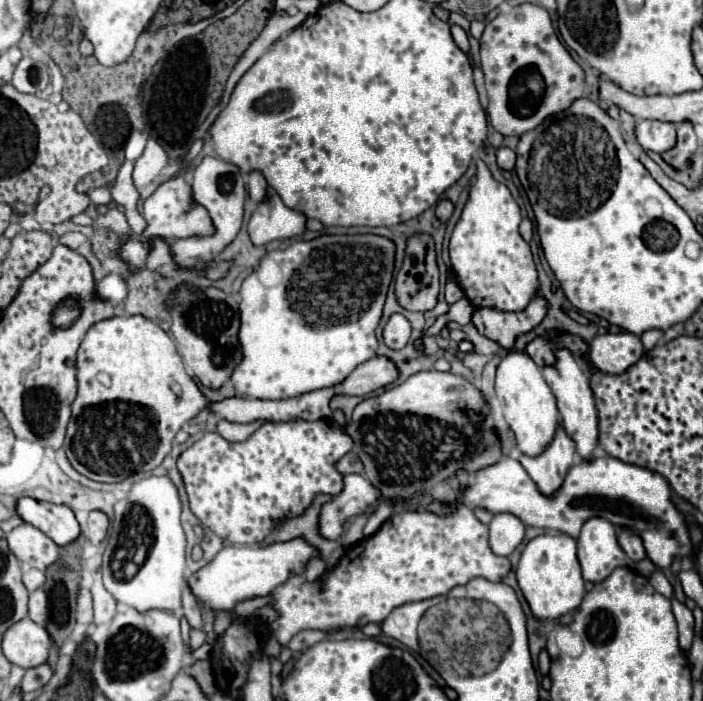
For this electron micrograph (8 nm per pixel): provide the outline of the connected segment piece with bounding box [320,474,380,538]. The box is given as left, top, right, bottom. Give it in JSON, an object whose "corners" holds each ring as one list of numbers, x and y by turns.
{"corners":[[360,474,344,476,344,490,334,496,330,504,322,508,320,514,320,534,326,538,340,538,342,524,356,516,358,512,374,512,374,502,378,498,378,490]]}

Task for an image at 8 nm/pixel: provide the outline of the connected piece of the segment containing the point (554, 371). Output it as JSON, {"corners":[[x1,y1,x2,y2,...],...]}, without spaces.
{"corners":[[558,350,556,358,558,358,556,364,542,368,542,374,558,400,558,410,562,416,564,432,574,440,578,456,582,460,588,460,588,458,592,458,592,452,598,446,598,434,600,434,598,432,598,414,596,414,596,406,594,406,594,394,590,390,588,376,584,374,578,360,568,350]]}

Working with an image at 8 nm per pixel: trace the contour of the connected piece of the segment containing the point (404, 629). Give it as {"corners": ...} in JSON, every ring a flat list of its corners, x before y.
{"corners":[[430,598,430,600,422,600,422,602,408,602,408,604,394,608,390,612,390,616,380,624,382,634,400,640,402,644,406,644,412,650,418,650,418,636,416,636,418,622,420,622,422,614,430,606,436,606,438,602,440,602,440,598]]}

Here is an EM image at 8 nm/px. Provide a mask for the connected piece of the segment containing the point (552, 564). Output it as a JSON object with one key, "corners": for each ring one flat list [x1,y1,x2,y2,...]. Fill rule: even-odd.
{"corners":[[542,534,530,540,520,556,516,578,532,616,540,622,556,622,560,616,574,612,586,594,576,558,576,540,566,534]]}

